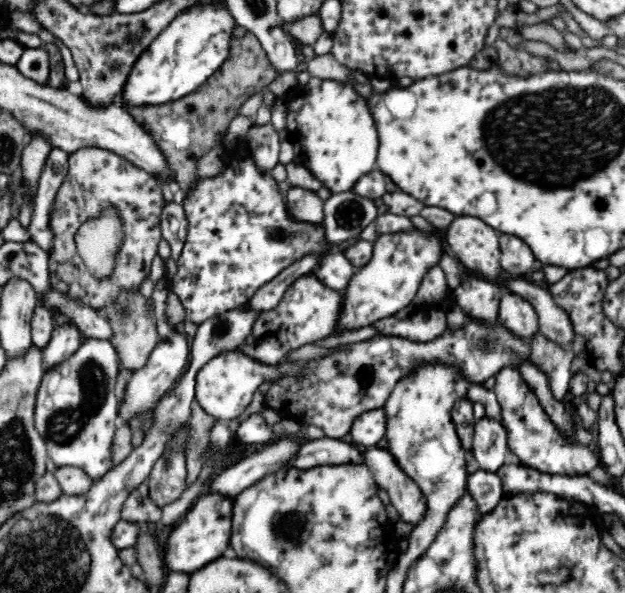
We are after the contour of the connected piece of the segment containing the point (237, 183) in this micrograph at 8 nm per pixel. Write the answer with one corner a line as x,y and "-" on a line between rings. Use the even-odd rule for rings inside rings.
246,151
244,152
231,152
226,155
225,159
226,164
226,170
223,174
216,176
214,178
205,178
200,179
196,184
195,187
187,194
187,197
183,200
186,211
186,216
188,217
188,234
186,237
186,242
184,243
181,255
177,259
178,263
178,272
174,276
174,279
172,280
172,284
170,287
170,291
174,292
174,294
177,294
180,298
180,301
182,301
182,305
184,305
184,308
186,308
186,319
185,321
189,321
194,323
195,325
200,325
202,322
205,322
206,320
212,319
213,317
216,317
218,314
233,310
234,308
238,308
245,303
248,304
248,302
251,299
251,296
254,296
254,293
261,287
264,286
268,281
272,280
275,276
278,276
282,270
284,270
287,266
290,266
294,264
295,261
299,261
302,256
306,256
306,254
312,254
312,252
320,252
322,250
322,246
326,246
326,239
324,239
324,229
322,229
322,223
317,225
312,225
312,223
300,223
298,221
292,221
292,217
288,215
288,211
286,210
286,199
285,195
282,195
278,193
278,186
276,185
277,182
274,181
274,178
271,175
271,171
266,171
265,173
262,173
262,171
258,170
258,167
256,167
256,163
252,161
252,157
250,157
250,154
248,154

